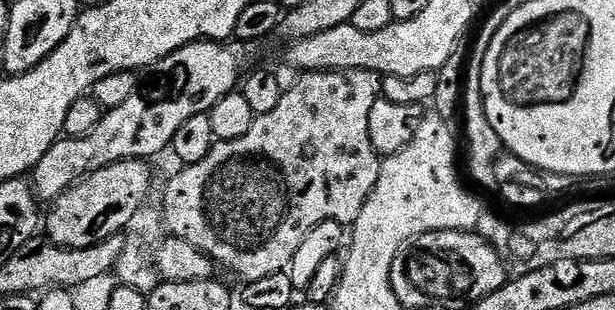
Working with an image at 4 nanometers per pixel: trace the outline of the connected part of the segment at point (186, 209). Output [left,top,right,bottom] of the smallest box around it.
[164,70,382,283]

